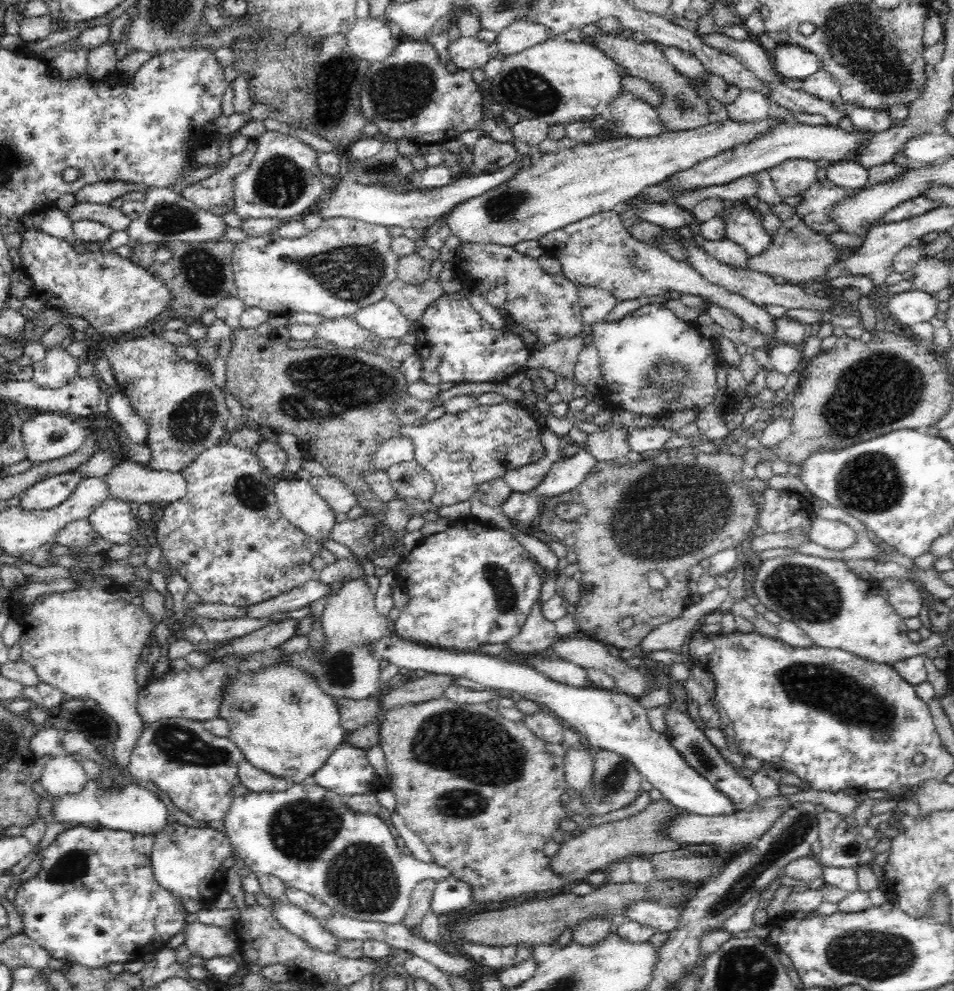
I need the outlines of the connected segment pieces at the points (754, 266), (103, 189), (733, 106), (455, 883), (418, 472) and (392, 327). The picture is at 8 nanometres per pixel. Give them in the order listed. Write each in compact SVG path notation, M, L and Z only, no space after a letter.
M792 214L788 219L781 222L781 225L774 234L772 246L768 246L762 256L750 257L748 269L762 272L773 278L782 277L786 283L801 285L812 279L823 278L826 269L836 263L839 258L839 247L826 238L826 235L814 232L797 215Z
M115 181L113 183L96 183L85 185L82 190L74 194L77 202L91 202L109 204L115 198L120 198L128 192L148 192L150 188L145 184L126 183Z
M740 89L740 94L726 105L728 119L738 122L756 122L768 118L770 102L762 92L755 89Z
M450 876L437 881L431 898L431 910L442 918L448 912L466 908L472 897L472 889L467 882Z
M415 458L389 466L387 475L399 498L427 501L435 489L433 476Z
M386 298L356 311L352 319L360 328L369 330L379 338L400 339L408 334L411 325L403 312Z

